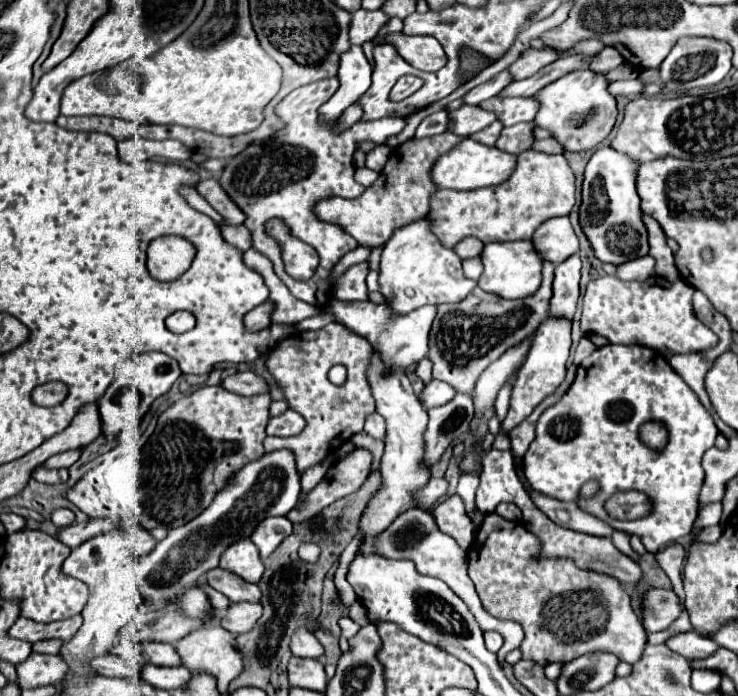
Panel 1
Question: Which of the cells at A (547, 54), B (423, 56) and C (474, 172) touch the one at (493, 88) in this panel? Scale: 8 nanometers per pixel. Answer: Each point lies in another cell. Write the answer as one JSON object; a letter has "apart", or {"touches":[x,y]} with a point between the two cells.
{"A":{"touches":[509,74]},"B":"apart","C":"apart"}

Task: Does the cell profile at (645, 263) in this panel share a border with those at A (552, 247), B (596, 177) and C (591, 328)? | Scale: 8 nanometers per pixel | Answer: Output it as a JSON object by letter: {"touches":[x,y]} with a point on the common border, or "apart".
{"A":"apart","B":{"touches":[633,259]},"C":{"touches":[633,280]}}

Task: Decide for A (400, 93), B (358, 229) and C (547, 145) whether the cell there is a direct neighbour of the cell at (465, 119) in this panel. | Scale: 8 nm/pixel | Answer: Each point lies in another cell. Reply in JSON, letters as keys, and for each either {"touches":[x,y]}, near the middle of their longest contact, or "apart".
{"A":"apart","B":{"touches":[454,134]},"C":"apart"}

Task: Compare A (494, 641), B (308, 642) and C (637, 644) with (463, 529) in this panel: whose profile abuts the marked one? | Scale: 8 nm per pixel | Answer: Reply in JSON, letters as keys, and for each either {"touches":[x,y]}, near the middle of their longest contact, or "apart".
{"A":"apart","B":"apart","C":{"touches":[474,539]}}

